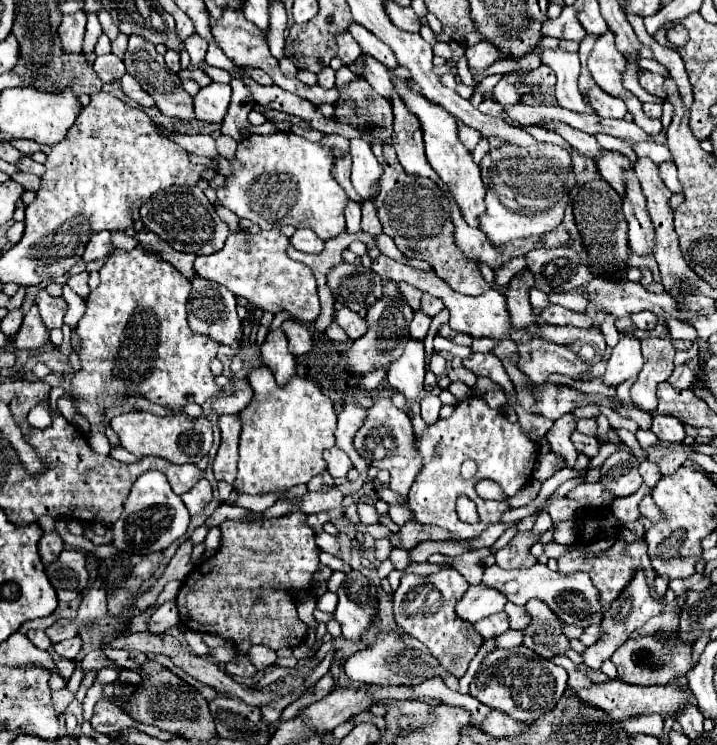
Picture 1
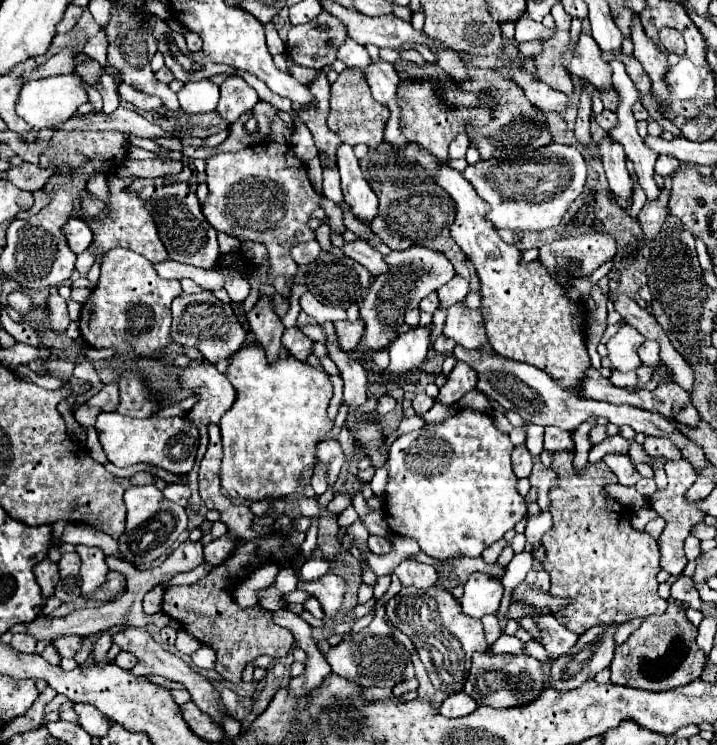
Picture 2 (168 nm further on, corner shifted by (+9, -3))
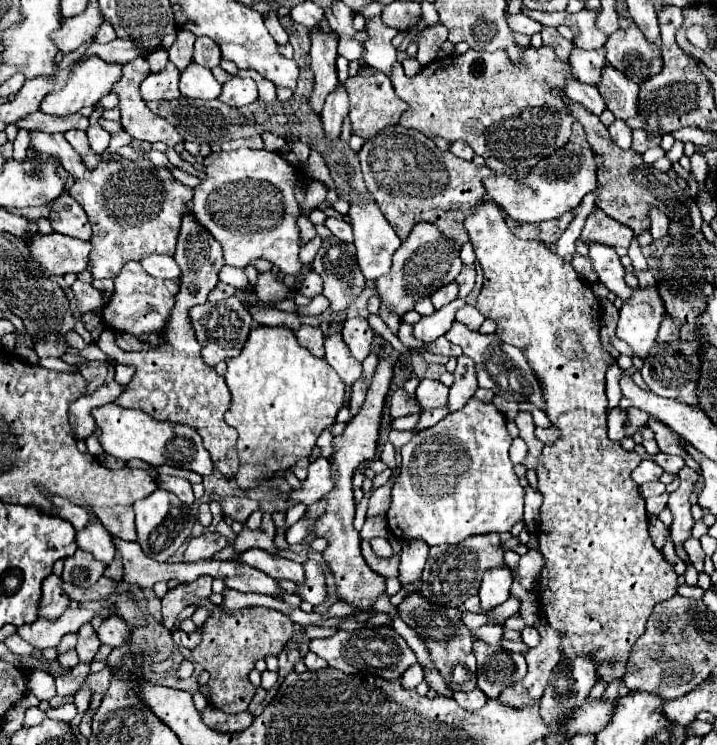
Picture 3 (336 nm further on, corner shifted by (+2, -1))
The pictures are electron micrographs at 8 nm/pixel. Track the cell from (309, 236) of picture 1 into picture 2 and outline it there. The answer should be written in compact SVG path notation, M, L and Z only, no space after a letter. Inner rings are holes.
M309 240L309 242L303 242L303 244L297 244L291 248L291 258L299 264L299 266L305 266L309 264L311 260L315 260L315 256L319 256L321 248L319 248L319 242L317 240Z

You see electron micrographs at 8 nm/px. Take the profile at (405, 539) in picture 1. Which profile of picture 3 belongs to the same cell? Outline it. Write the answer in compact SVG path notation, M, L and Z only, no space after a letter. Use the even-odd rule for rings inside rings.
M372 538L370 544L372 544L372 550L374 550L380 558L390 558L390 556L392 556L392 546L390 546L390 542L388 542L386 538Z

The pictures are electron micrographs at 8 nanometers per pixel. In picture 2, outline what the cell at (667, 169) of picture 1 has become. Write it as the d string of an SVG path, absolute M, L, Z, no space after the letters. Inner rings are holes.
M661 154L661 156L659 156L659 160L657 160L657 164L655 164L655 170L657 170L661 176L665 176L665 174L675 172L675 170L679 168L679 164L681 164L681 162L679 162L677 158Z

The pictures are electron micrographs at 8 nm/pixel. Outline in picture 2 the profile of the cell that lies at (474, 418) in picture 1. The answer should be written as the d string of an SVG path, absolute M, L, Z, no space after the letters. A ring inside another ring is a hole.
M459 410L441 426L425 424L421 430L399 436L389 450L387 470L389 482L385 486L385 516L395 534L409 536L419 542L421 552L431 558L453 556L481 556L485 548L503 538L507 530L527 514L525 498L517 492L517 476L511 468L513 444L507 434L501 434L493 420L475 410Z

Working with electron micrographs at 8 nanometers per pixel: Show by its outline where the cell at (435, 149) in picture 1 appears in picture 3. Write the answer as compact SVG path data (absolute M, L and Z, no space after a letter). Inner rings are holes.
M494 202L474 206L464 220L464 228L468 230L474 254L484 270L484 286L476 308L498 324L496 336L502 342L524 352L542 386L546 416L562 432L558 442L544 446L542 464L536 468L538 490L544 496L538 538L540 552L546 558L536 586L540 614L562 634L564 658L590 654L598 662L600 680L608 684L612 678L624 676L630 648L644 634L646 620L654 606L676 594L676 572L652 544L644 498L630 478L630 472L642 458L636 452L622 450L620 442L612 442L606 436L608 400L604 394L604 374L612 358L602 350L600 342L602 306L590 286L578 278L572 264L564 264L562 258L552 254L542 242L516 238Z

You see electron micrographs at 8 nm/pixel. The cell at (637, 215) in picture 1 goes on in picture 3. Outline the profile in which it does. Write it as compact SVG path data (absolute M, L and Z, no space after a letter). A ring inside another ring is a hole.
M616 120L610 128L608 128L612 140L616 146L620 146L622 150L630 150L630 144L632 144L632 130L626 126L626 122L622 120Z

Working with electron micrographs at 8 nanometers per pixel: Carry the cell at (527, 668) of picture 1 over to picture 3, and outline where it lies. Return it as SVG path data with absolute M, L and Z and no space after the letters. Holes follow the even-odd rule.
M482 640L474 642L474 654L478 660L478 688L488 698L498 698L506 686L526 676L522 654L504 650L502 646L490 646Z

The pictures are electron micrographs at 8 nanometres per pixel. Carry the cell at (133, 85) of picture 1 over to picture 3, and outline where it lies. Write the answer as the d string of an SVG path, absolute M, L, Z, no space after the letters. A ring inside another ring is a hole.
M170 62L166 66L166 70L162 70L158 74L148 74L144 78L142 86L140 86L142 100L144 102L152 102L152 100L174 100L174 98L180 98L178 78L180 78L180 72Z

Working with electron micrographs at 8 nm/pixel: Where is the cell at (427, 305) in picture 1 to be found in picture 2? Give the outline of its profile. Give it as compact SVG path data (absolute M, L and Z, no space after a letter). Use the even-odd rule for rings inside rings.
M437 292L425 296L425 298L421 300L421 304L419 304L419 310L423 310L423 312L431 312L431 314L433 314L437 308L439 308L439 296L437 296Z

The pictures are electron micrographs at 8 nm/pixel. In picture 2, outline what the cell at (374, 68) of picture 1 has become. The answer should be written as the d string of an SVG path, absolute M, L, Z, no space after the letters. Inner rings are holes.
M345 36L345 40L343 40L343 44L339 46L339 50L337 50L337 58L339 60L343 60L347 66L357 66L357 68L367 68L367 64L369 64L369 52L365 50L365 46L361 46L361 44L357 44L353 38L349 38L349 36Z

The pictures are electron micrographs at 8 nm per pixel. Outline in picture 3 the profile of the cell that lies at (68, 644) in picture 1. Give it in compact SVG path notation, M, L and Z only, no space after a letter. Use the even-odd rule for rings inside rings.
M90 624L82 626L82 630L78 630L78 644L76 644L76 652L78 652L80 662L92 662L100 644L102 642L98 640L94 628Z

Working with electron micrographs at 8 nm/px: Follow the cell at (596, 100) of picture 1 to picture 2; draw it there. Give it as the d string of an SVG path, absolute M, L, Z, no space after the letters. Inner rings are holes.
M603 110L597 118L595 118L595 122L605 130L605 132L609 132L611 128L615 128L617 126L617 116L613 114L613 112L607 112L607 110Z

